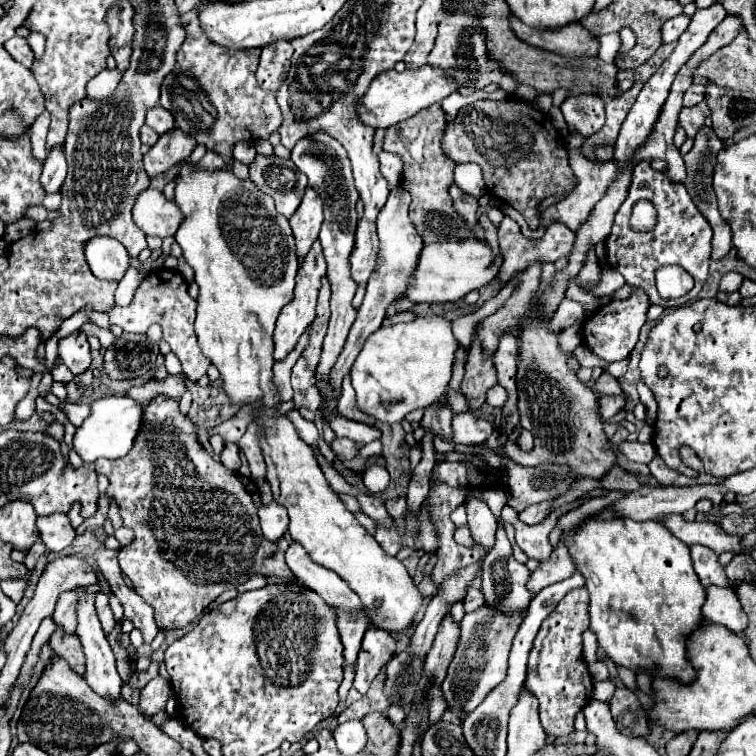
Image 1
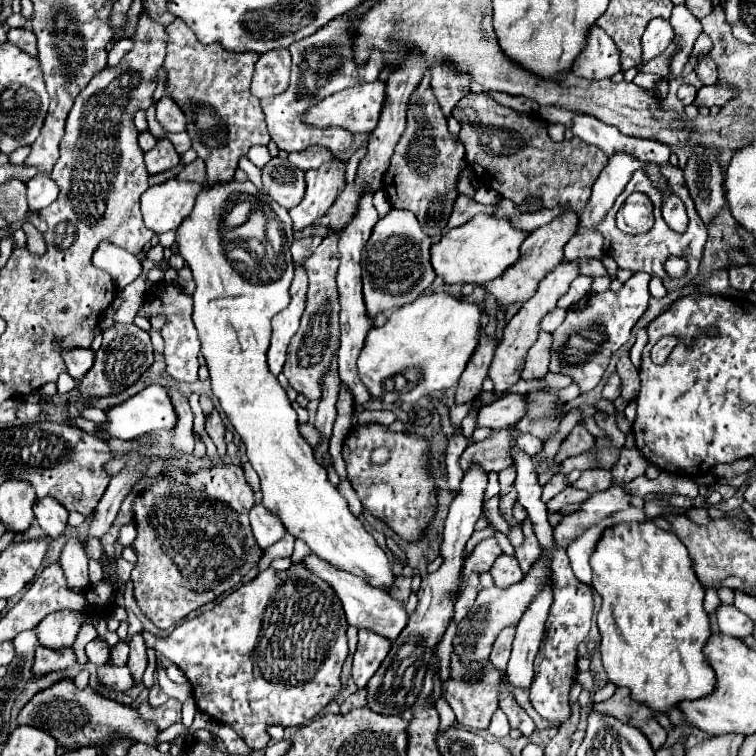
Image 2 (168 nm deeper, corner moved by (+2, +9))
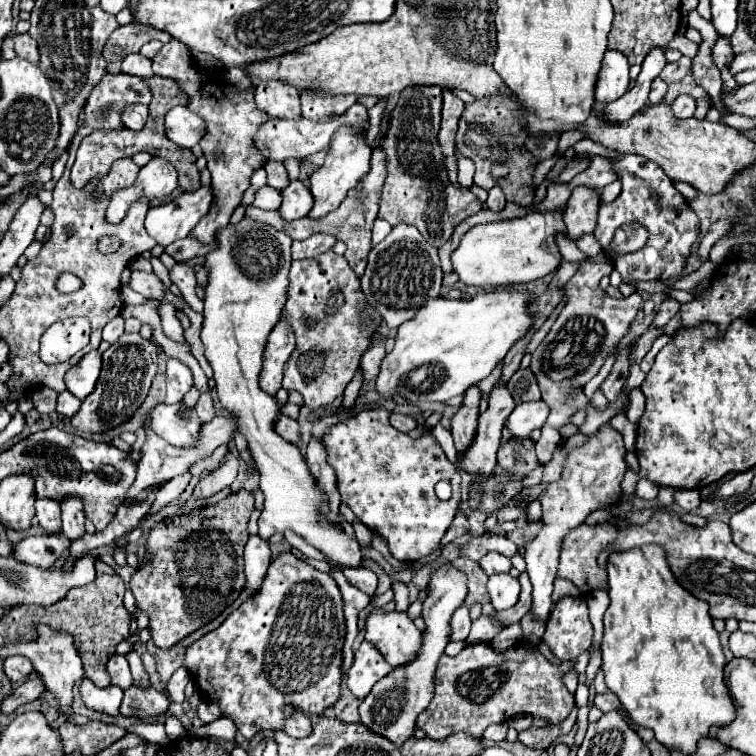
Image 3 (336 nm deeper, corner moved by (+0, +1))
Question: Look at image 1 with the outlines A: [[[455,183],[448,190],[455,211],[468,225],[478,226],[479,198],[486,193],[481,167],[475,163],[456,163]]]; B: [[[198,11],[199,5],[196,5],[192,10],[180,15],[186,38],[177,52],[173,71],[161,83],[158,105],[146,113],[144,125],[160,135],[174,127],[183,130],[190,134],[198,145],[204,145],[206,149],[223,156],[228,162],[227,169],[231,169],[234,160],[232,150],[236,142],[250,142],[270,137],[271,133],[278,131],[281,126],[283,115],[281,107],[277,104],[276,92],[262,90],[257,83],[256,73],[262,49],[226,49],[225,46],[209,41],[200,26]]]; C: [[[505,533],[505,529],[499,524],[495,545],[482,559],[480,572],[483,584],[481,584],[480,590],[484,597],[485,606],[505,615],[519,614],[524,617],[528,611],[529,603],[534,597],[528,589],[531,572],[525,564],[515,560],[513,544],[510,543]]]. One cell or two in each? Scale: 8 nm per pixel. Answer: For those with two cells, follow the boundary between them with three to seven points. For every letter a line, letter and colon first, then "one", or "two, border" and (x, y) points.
A: two, border (455, 182), (467, 191), (478, 199)
B: two, border (158, 105), (164, 107), (172, 115), (176, 126)
C: one

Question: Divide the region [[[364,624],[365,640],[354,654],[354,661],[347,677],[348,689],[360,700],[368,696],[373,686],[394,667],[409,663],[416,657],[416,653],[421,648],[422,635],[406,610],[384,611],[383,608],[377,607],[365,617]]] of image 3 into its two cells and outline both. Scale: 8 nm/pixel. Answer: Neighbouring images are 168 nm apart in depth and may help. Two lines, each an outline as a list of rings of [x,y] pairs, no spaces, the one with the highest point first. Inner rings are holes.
[[[383,608],[373,609],[365,617],[365,640],[377,647],[377,650],[393,667],[399,667],[404,663],[409,663],[416,657],[416,653],[421,648],[421,631],[415,627],[415,623],[406,610],[384,611]]]
[[[364,640],[354,654],[353,664],[348,670],[348,689],[357,699],[362,700],[372,692],[373,686],[392,669],[394,667],[389,665],[377,647]]]

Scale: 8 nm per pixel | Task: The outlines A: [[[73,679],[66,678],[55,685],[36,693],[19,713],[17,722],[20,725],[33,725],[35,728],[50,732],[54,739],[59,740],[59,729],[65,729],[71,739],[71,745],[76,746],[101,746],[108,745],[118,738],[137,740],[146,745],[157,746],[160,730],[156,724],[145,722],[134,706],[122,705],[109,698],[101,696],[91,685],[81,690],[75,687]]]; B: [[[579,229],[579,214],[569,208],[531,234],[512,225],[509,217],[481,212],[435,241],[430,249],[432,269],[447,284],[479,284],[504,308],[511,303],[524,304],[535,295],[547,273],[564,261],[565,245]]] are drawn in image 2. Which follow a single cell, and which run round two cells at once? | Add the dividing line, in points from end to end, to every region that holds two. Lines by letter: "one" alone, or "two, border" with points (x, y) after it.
A: one
B: two, border (529, 234), (520, 247), (519, 258), (499, 276), (479, 284)

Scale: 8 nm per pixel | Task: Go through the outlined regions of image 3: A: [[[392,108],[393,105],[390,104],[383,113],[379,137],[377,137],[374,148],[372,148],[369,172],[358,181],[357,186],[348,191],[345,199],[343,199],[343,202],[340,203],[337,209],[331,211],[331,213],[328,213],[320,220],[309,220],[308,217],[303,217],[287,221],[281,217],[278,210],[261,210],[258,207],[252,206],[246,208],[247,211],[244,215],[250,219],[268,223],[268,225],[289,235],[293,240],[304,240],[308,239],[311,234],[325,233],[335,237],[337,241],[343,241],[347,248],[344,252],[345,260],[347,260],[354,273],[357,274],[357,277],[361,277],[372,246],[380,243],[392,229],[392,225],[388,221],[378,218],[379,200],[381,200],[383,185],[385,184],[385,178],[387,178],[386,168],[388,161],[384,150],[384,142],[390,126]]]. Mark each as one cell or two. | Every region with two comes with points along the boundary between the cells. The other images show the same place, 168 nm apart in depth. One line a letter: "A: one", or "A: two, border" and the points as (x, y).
A: two, border (377, 218), (373, 221), (371, 230), (372, 245)

